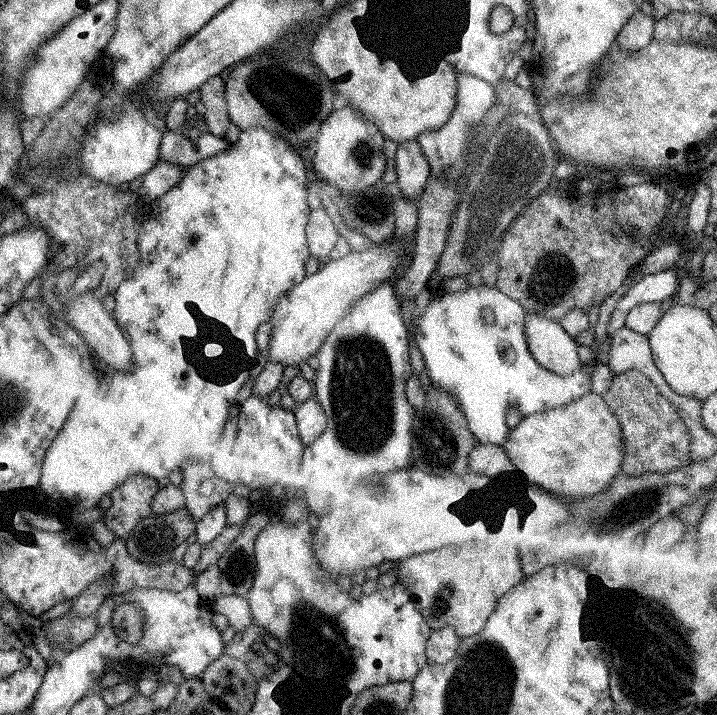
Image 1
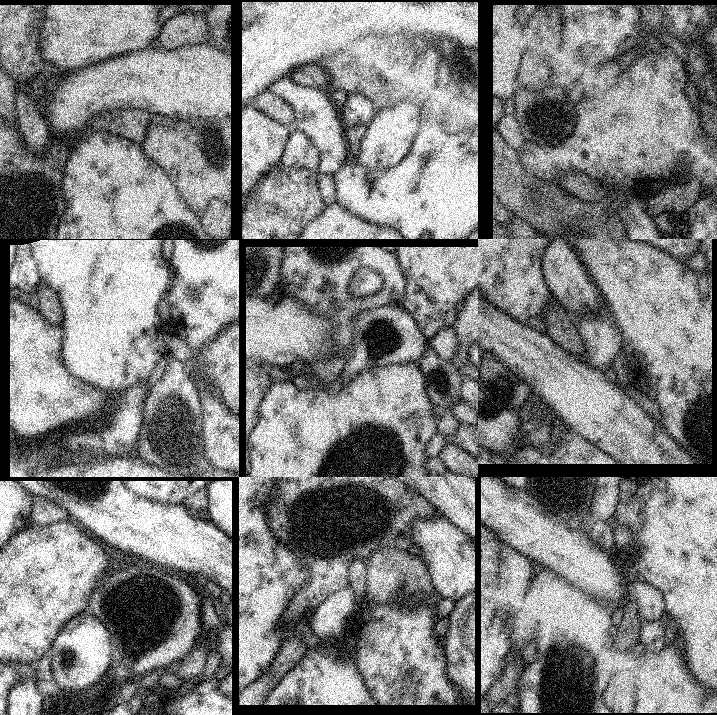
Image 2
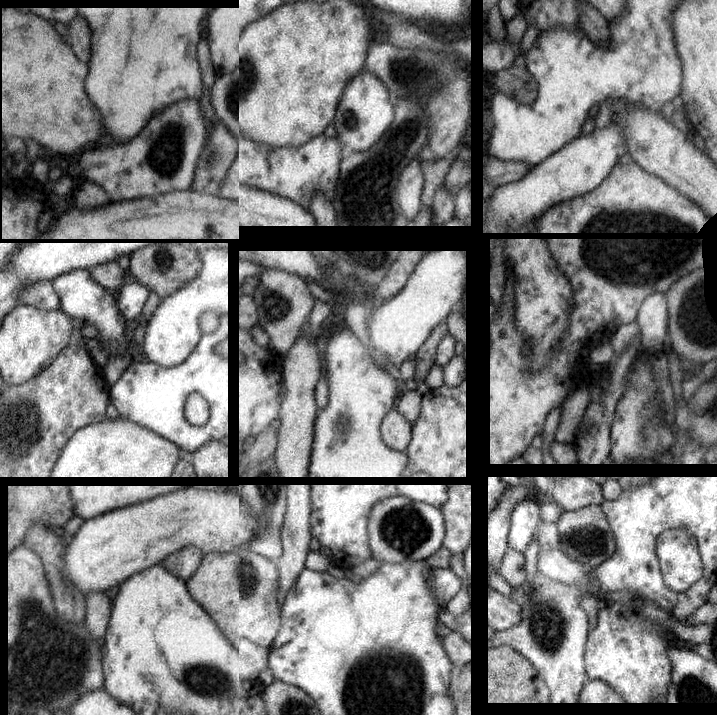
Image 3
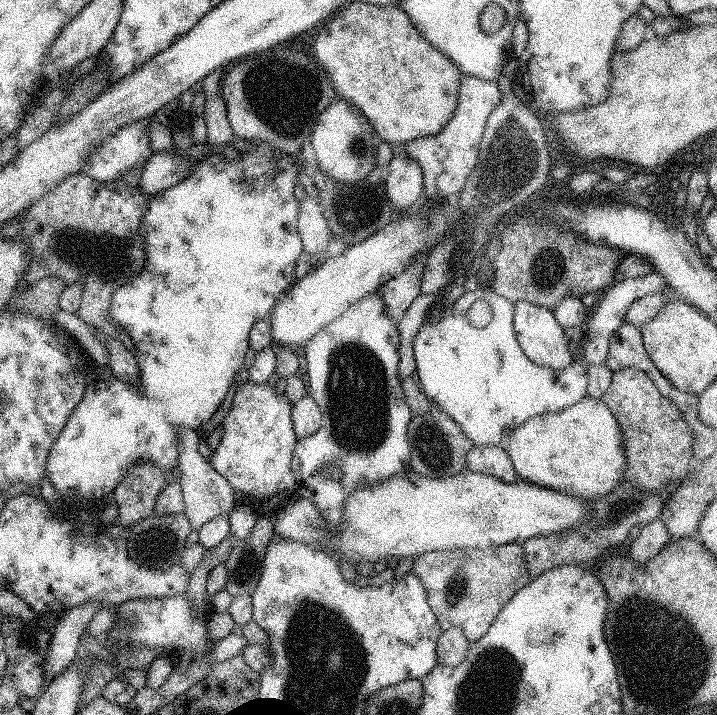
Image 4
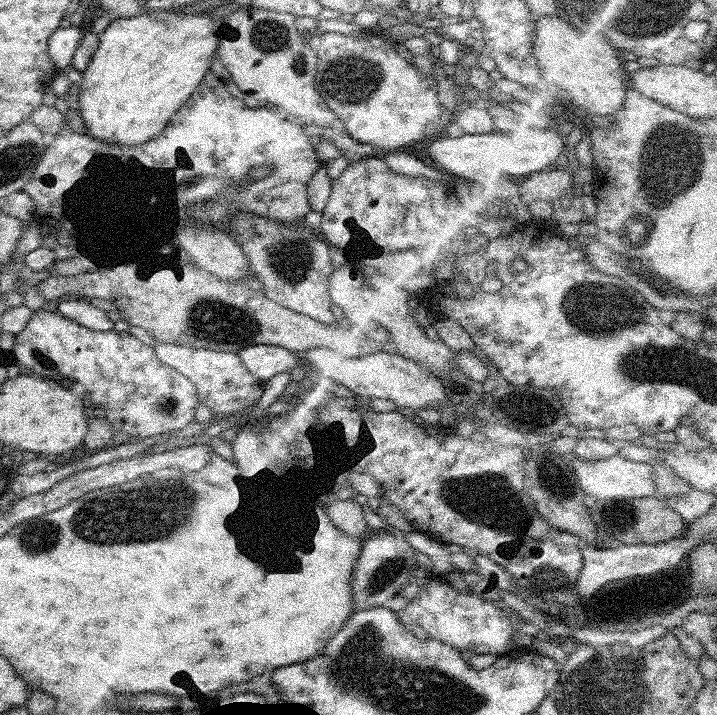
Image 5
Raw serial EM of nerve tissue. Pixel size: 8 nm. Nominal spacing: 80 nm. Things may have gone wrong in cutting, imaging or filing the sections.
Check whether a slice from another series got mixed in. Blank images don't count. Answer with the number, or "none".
5

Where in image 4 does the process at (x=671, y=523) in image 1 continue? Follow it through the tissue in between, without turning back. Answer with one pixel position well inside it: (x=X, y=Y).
(x=652, y=536)

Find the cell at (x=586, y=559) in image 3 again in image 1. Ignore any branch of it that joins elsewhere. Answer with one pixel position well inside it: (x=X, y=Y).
(x=152, y=540)

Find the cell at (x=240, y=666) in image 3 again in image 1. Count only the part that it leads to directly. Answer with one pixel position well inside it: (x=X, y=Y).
(x=440, y=646)

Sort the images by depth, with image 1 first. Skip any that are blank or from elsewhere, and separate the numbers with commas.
1, 4, 2, 3

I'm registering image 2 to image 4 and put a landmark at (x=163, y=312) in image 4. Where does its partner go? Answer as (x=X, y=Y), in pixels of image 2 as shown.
(x=265, y=577)

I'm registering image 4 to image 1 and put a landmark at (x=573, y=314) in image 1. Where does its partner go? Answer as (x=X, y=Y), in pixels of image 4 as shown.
(x=567, y=312)

